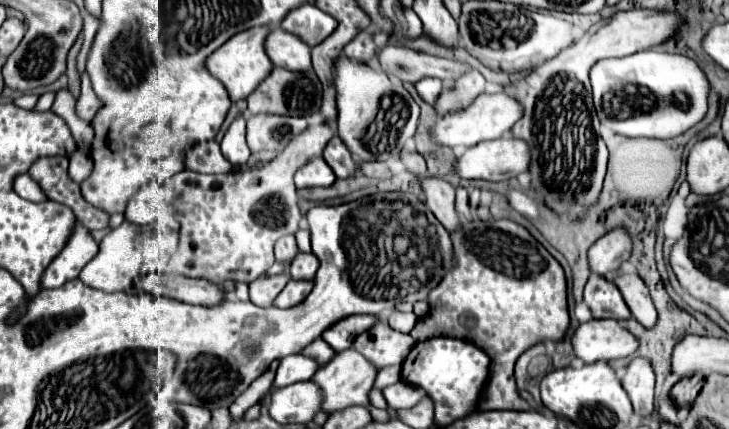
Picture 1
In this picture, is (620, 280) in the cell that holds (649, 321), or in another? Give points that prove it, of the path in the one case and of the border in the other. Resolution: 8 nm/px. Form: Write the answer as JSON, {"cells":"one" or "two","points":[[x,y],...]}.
{"cells":"one","points":[[637,295]]}

